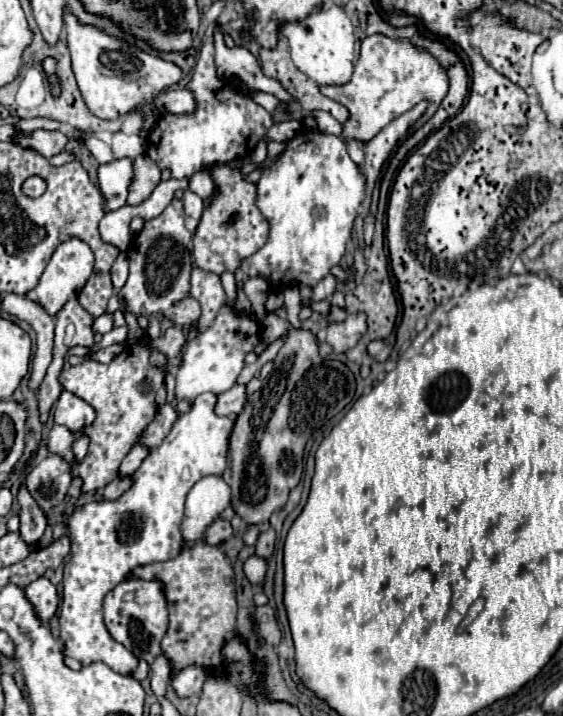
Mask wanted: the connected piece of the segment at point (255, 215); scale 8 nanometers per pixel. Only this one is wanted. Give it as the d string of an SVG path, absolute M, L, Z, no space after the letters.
M233 160L229 164L219 164L213 170L209 170L209 176L213 178L217 192L211 204L203 210L201 222L193 234L195 264L205 272L221 274L219 268L223 266L229 266L229 272L233 272L233 250L257 250L267 240L269 222L261 216L255 204L257 186L245 180L241 166L241 160Z

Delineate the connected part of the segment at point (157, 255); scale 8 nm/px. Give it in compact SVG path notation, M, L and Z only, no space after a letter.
M173 198L171 204L153 220L143 222L143 230L131 240L127 248L129 278L123 288L117 290L125 310L135 316L163 314L177 326L189 326L201 316L201 306L189 296L191 274L191 232L183 224L183 202Z

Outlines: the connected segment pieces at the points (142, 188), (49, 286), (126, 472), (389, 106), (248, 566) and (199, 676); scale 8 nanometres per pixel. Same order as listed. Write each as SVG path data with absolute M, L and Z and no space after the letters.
M141 154L135 158L135 162L139 162L139 168L135 168L135 180L131 182L127 196L127 204L131 206L143 204L161 182L161 170L157 164L153 164L153 160L149 160L149 156Z
M71 238L71 240L57 246L47 268L43 270L39 284L31 292L27 292L27 298L37 302L49 316L55 316L63 308L65 300L73 300L81 292L81 288L89 280L91 272L93 272L93 252L91 252L91 248L83 240Z
M135 444L133 446L133 450L125 456L125 460L121 462L121 468L119 468L119 476L131 476L137 468L139 468L139 464L145 460L145 456L149 454L149 450L145 448L145 446L141 446L141 444Z
M375 34L367 36L361 42L361 56L347 84L319 86L319 88L321 94L343 104L351 112L351 118L343 124L343 138L355 138L367 142L383 126L387 126L403 112L411 110L423 98L429 100L429 108L411 128L411 132L417 130L421 124L425 124L433 116L433 112L437 112L441 100L447 94L447 76L441 70L439 62L429 52L411 46L409 40L391 40L383 34Z
M249 556L249 558L245 560L243 572L245 572L245 576L249 578L249 582L251 582L253 586L257 586L257 588L263 586L265 570L267 570L267 564L265 564L265 560L259 558L259 556Z
M189 666L189 668L183 668L173 680L171 680L171 686L175 690L175 694L179 698L187 698L187 696L193 696L193 694L199 694L201 692L201 686L205 682L207 674L203 668L199 666Z

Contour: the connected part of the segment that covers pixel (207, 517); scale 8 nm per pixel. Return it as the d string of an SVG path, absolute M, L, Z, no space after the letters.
M205 476L191 488L181 522L183 548L203 540L207 526L229 506L229 498L231 490L221 476Z

